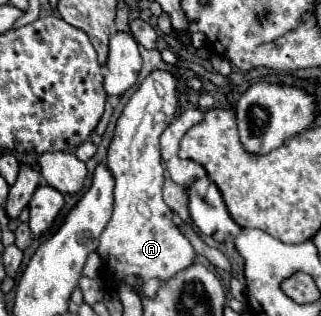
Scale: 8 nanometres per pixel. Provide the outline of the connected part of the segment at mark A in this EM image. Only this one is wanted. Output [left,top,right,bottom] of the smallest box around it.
[96,70,196,298]

